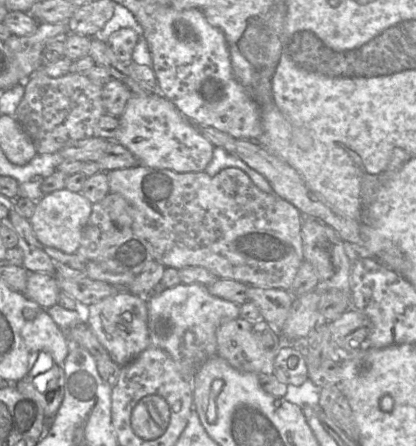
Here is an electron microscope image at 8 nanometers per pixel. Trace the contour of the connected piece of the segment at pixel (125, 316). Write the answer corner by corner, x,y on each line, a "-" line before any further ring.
120,291
88,307
87,324
119,366
126,365
150,347
147,298

